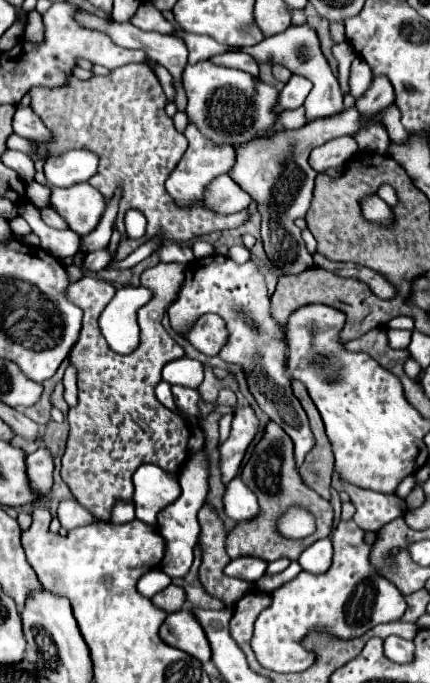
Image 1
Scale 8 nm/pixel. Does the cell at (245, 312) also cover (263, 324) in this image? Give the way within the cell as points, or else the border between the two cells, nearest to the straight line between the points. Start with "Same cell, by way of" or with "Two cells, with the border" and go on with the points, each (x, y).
Same cell, by way of (255, 315)

